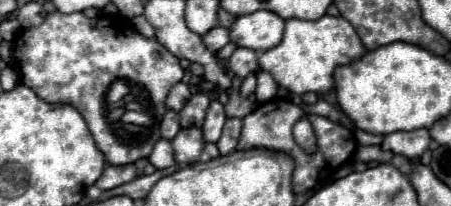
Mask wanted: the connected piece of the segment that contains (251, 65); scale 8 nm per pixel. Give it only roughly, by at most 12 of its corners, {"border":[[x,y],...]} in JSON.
{"border":[[237,47],[229,57],[233,75],[259,71],[257,51]]}

